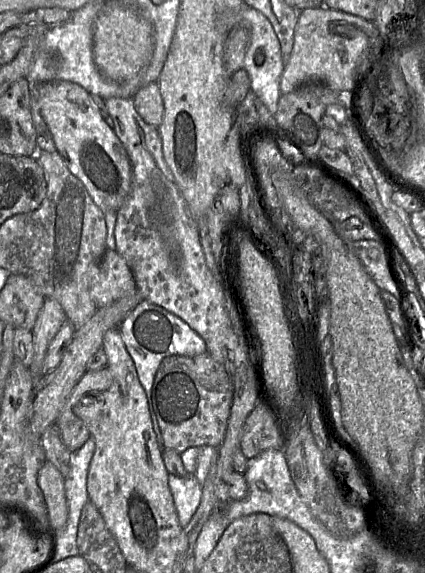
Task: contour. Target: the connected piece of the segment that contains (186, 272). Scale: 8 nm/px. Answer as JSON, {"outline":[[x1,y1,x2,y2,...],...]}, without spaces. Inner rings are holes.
{"outline":[[112,97,105,100,114,131,127,151,131,162,131,190,116,212,116,252,129,266,142,300,161,306,181,318,206,343,206,352,224,365,223,346,229,337,230,316,222,288,208,268,196,219,189,212,185,200,168,168,163,155,158,127,147,123,135,109,133,98]]}

